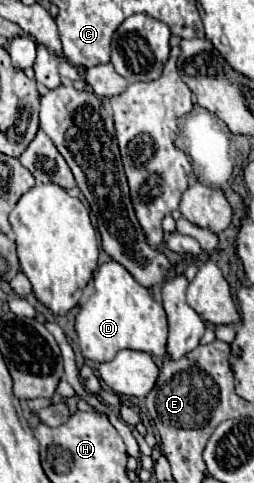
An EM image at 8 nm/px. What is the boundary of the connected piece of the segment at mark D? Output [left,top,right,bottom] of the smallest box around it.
[75,261,167,363]

